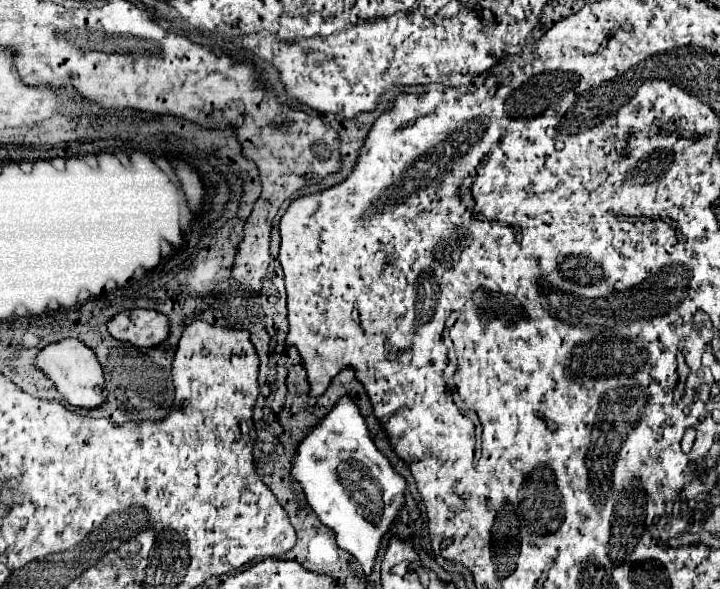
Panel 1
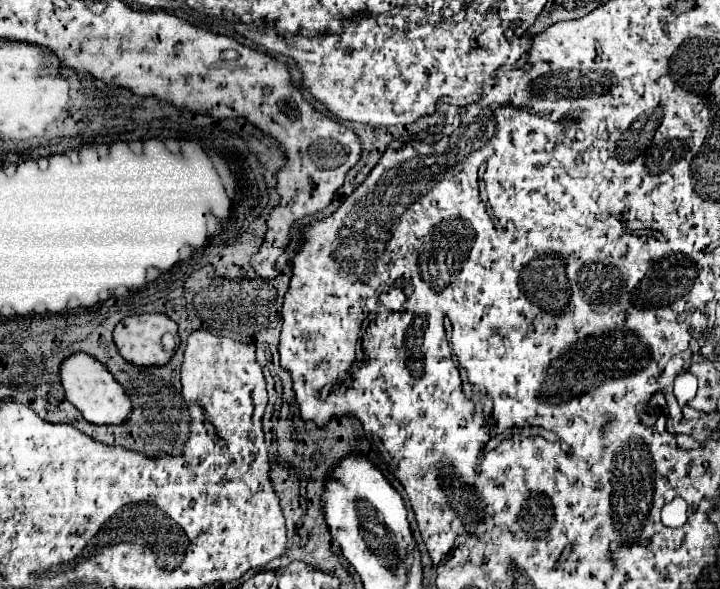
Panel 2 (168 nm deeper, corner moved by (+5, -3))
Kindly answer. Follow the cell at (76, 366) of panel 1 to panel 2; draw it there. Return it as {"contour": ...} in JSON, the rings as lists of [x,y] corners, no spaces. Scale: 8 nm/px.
{"contour":[[[76,353],[64,359],[60,377],[62,377],[64,391],[66,391],[66,399],[84,415],[86,421],[94,425],[118,425],[118,423],[126,423],[126,419],[130,417],[132,401],[126,395],[126,389],[94,357],[86,353]]]}

